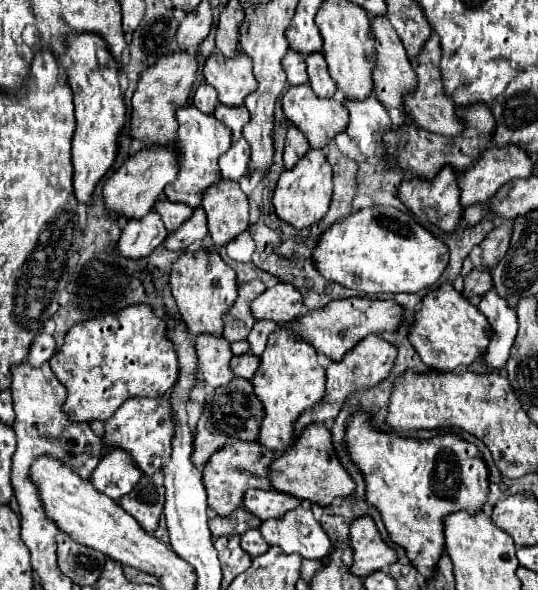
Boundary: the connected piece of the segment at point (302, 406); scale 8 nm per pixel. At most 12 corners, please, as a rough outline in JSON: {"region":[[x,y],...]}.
{"region":[[286,328],[252,378],[260,444],[286,454],[294,422],[324,398],[314,346]]}

